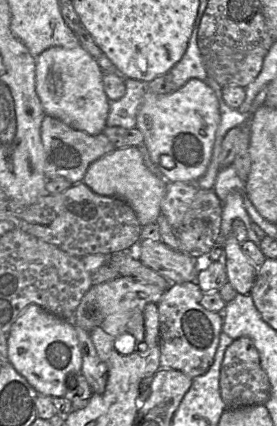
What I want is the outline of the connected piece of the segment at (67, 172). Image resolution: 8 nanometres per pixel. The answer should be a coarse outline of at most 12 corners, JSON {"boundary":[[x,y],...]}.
{"boundary":[[50,115],[41,140],[47,179],[82,183],[116,149]]}

